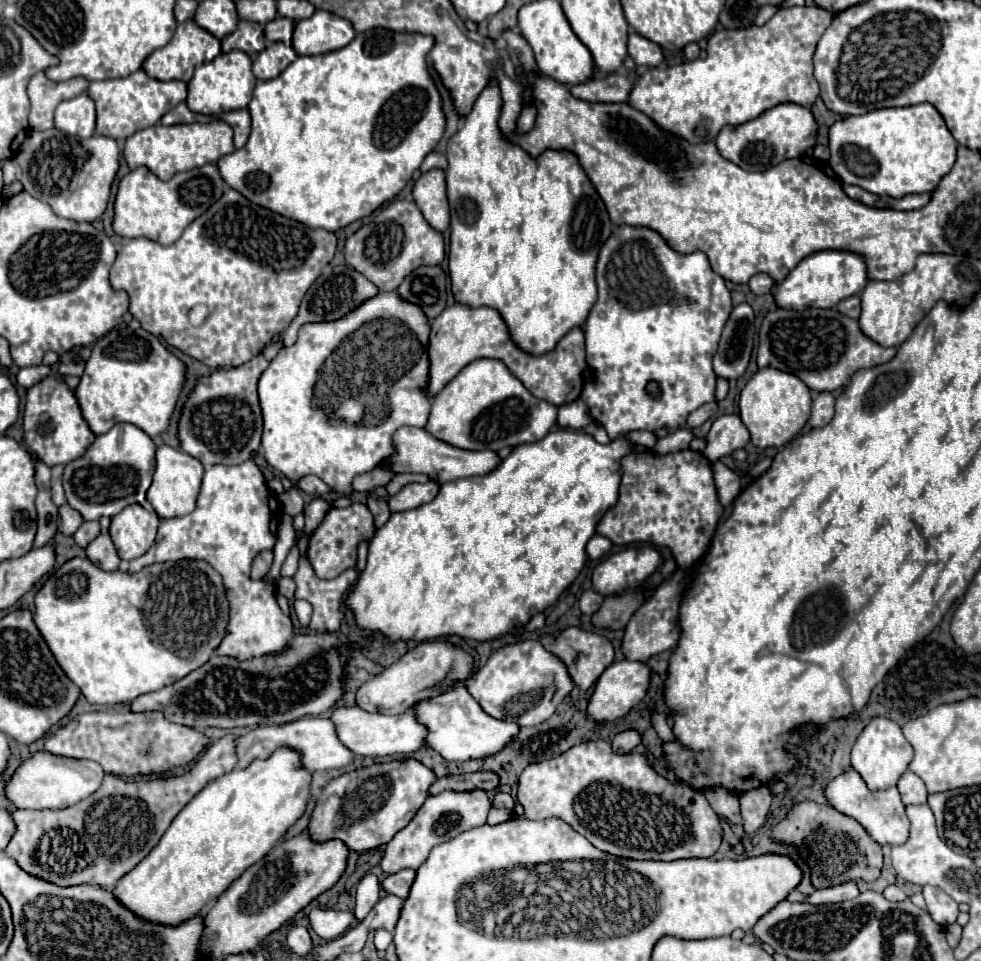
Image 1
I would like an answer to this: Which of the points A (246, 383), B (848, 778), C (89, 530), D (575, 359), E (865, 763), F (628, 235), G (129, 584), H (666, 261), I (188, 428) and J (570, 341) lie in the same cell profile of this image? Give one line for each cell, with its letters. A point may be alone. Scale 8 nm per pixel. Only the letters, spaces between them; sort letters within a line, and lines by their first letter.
A I
B
C
D J
E
F H
G

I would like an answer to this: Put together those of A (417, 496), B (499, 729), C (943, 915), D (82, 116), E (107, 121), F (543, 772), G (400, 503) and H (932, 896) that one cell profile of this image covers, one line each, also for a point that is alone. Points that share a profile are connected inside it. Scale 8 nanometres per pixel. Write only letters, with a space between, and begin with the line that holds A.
A G
B
C H
D
E
F

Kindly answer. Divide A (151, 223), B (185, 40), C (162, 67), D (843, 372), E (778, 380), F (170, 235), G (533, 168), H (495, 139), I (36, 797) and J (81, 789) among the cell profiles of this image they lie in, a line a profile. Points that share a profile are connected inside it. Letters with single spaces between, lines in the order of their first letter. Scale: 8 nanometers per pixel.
A F
B C
D
E
G H
I J

